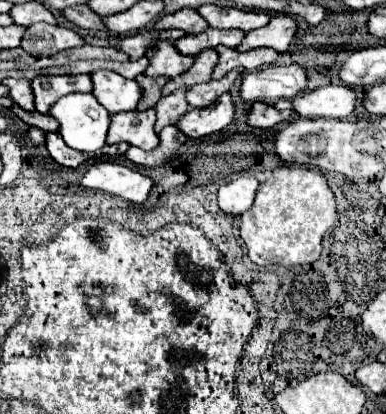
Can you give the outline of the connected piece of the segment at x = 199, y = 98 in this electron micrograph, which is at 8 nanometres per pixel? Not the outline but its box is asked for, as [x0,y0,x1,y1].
[187,67,243,107]

